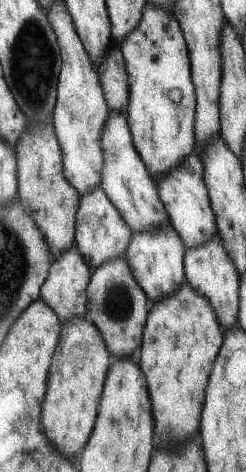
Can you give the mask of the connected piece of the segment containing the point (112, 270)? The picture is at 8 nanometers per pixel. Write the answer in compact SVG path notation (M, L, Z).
M116 256L91 269L85 296L87 304L83 318L92 322L100 332L111 358L117 359L129 355L142 337L142 328L150 303L143 289L133 278L124 257Z

